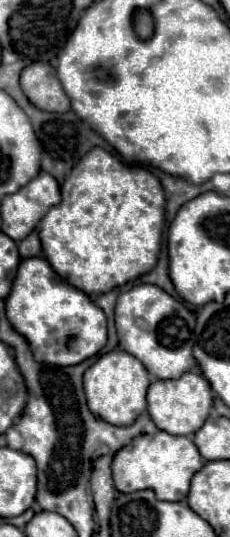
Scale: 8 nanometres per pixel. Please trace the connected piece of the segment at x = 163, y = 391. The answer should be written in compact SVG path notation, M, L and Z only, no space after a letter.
M196 371L182 373L178 379L158 379L148 387L148 413L158 429L172 435L194 435L208 419L212 409L210 383Z

